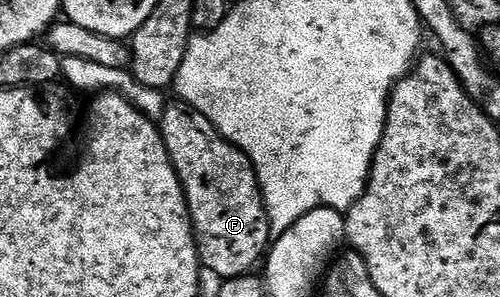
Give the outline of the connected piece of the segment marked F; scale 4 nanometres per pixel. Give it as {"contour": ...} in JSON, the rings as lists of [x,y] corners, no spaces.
{"contour":[[[169,107],[159,121],[159,128],[185,188],[185,202],[189,204],[204,268],[218,273],[221,279],[244,277],[270,248],[269,215],[265,212],[257,172],[248,157],[228,141],[219,139],[218,134],[201,121],[192,121],[189,117],[181,121],[180,111]]]}

